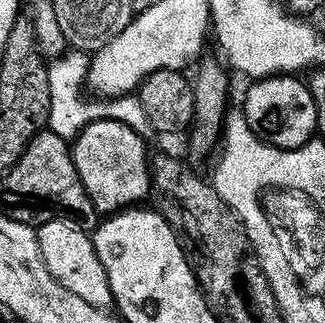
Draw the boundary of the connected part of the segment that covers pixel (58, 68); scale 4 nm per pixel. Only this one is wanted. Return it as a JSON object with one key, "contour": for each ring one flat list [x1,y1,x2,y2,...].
{"contour":[[69,50,48,63,48,87,51,89,51,108,47,120,48,129,57,136,63,136,65,141,72,141,78,132,95,119,113,119,125,123,137,135,148,139,152,135,150,121,143,111,140,97,135,94,109,98,81,98,81,88,86,81,89,70,90,57,84,51]]}

